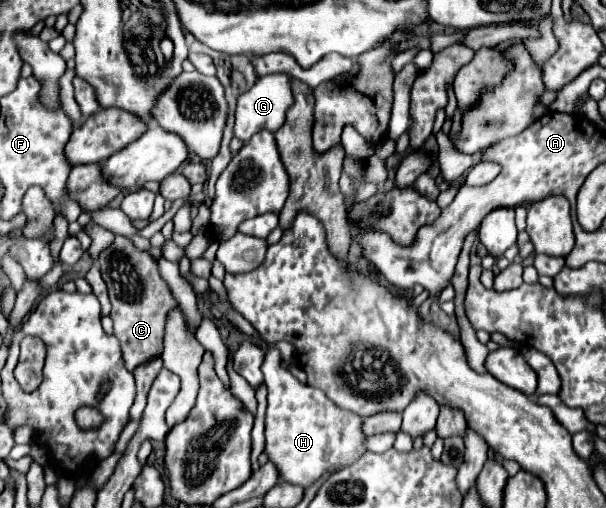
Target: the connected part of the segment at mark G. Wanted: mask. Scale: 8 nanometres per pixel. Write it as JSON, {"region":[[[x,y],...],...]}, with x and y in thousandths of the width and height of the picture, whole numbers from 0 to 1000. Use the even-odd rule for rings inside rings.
{"region":[[[475,146],[429,150],[426,161],[393,193],[386,268],[396,272],[399,280],[409,280],[429,256],[455,260],[469,244],[469,228],[472,228],[472,217],[479,213],[479,205],[482,205],[482,177],[479,177],[479,150]]]}

